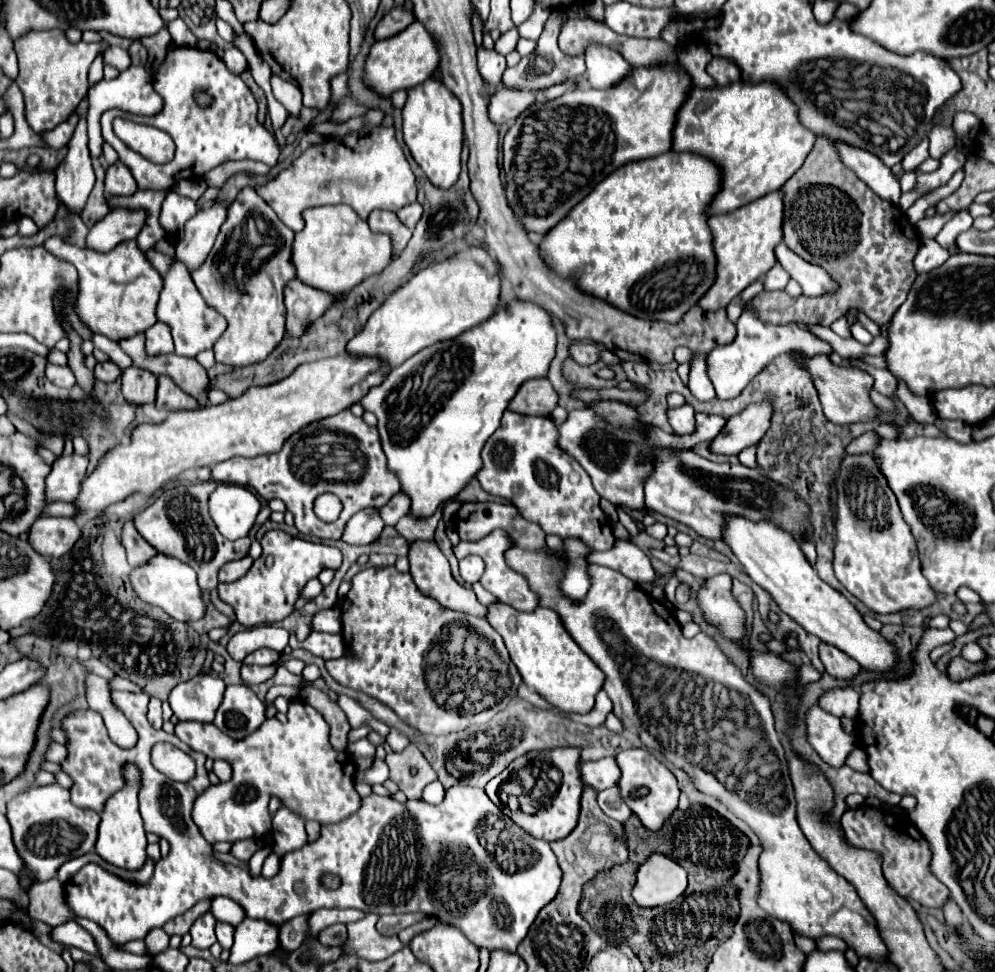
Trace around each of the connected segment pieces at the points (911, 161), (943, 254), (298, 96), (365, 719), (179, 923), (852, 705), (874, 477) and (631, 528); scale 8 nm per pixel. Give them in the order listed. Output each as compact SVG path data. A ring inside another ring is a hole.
M925 136L920 145L914 147L914 149L902 159L902 171L914 171L914 169L918 169L918 165L930 157L928 148L929 140L928 137Z
M922 239L920 249L914 257L914 269L918 274L930 273L938 265L942 265L948 257L950 253L946 249L940 249L940 245L936 245L934 239Z
M272 77L272 93L286 107L286 111L292 117L300 117L302 93L300 93L298 87L294 87L292 83L288 83L288 81L280 79L280 77Z
M338 695L338 699L336 699L336 703L342 707L342 711L348 715L348 721L350 721L350 725L352 727L370 727L370 729L374 729L376 733L380 733L382 737L386 737L388 735L388 725L384 725L382 721L378 721L376 717L372 717L364 707L360 707L352 697L348 697L348 695Z
M200 901L200 903L196 903L188 913L184 913L184 915L168 921L168 923L164 925L164 931L166 931L168 935L186 935L186 933L190 931L192 923L194 923L200 915L204 915L208 909L210 909L210 901Z
M844 687L844 689L834 689L834 691L828 691L826 695L822 695L820 705L824 711L828 711L836 717L856 719L858 717L858 699L860 699L860 695L852 687Z
M854 455L854 457L844 457L842 463L840 463L840 473L836 477L836 492L835 506L836 506L836 518L834 521L835 527L835 545L834 545L834 573L836 579L854 595L858 597L868 609L872 609L874 613L898 613L898 611L904 611L904 609L924 609L924 607L930 607L934 601L936 601L936 591L928 585L928 581L924 579L922 571L920 571L920 559L918 559L918 547L916 547L916 539L910 531L910 525L904 521L902 513L900 513L900 507L898 507L898 501L894 497L894 493L890 491L888 483L884 481L884 475L880 473L880 469L876 469L876 461L872 455Z
M616 506L616 510L620 523L627 529L630 536L633 537L637 535L640 531L636 527L632 518L622 509L621 506Z

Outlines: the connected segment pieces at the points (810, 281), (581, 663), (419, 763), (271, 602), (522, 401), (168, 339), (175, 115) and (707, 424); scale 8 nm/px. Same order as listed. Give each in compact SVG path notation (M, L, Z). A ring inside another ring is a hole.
M784 243L776 247L776 257L778 263L790 273L790 277L800 283L806 297L822 297L824 293L832 295L838 291L838 283L828 275L826 269L804 261L796 253L792 253Z
M498 601L488 605L486 619L502 635L504 643L508 641L510 659L530 689L566 713L588 713L592 709L594 697L602 689L604 673L570 637L554 609L538 607L532 613L524 613Z
M410 743L402 753L386 755L386 763L390 767L390 779L398 783L408 799L420 799L422 789L436 781L434 769L414 743Z
M268 531L262 541L262 555L254 561L250 571L234 581L220 583L220 599L230 603L236 611L236 619L244 627L256 627L260 623L276 623L294 611L294 603L300 597L300 589L324 569L338 571L342 553L336 547L302 541L284 531Z
M530 379L520 385L516 397L508 405L510 411L523 415L550 415L558 397L552 383L544 379Z
M156 323L146 331L146 353L148 355L166 355L174 353L172 335L168 333L168 325Z
M176 47L166 53L160 69L152 77L156 93L164 97L164 111L154 117L140 117L132 115L120 109L110 109L102 115L102 135L104 139L116 149L120 155L120 161L130 169L132 177L136 179L140 189L170 189L176 181L188 177L200 177L214 169L216 165L224 161L262 161L266 165L276 165L280 149L276 145L274 135L256 121L258 105L254 101L252 91L246 87L246 83L240 79L240 75L234 75L228 71L222 59L218 59L212 51L202 51L196 47ZM204 91L212 97L210 107L198 107L194 94ZM114 117L126 117L136 123L152 125L156 129L166 131L174 145L176 153L170 163L156 165L120 143L120 139L112 131L112 119Z
M574 409L568 413L568 419L558 427L558 447L576 459L592 479L594 489L600 497L610 503L628 505L632 509L644 507L644 481L650 477L654 463L652 457L656 451L668 449L672 453L690 451L700 443L710 443L726 425L722 415L698 413L696 429L690 435L672 435L662 431L660 427L616 427L608 423L604 417L596 415L592 409Z

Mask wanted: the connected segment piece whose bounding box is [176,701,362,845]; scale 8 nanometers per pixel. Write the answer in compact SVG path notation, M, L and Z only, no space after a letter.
M290 701L286 725L272 717L244 739L228 737L216 729L214 723L200 725L196 721L178 723L176 737L207 758L228 761L234 771L230 783L212 785L194 803L192 819L210 845L218 841L236 843L270 834L270 797L278 797L286 809L292 809L292 813L300 815L304 821L318 821L320 825L340 823L360 809L362 799L354 789L352 757L330 745L328 723L306 701Z

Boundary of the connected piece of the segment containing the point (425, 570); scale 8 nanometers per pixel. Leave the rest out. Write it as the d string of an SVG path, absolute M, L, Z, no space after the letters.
M412 541L408 545L408 561L410 561L410 575L414 577L414 583L418 585L418 589L424 595L434 597L438 603L442 603L446 609L454 609L454 611L464 611L464 613L472 613L476 617L484 617L484 605L476 599L472 589L464 589L462 585L458 585L450 573L450 565L448 559L442 555L442 551L438 549L438 545L434 541Z

